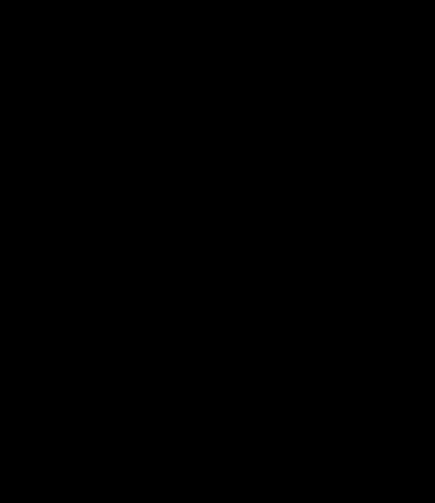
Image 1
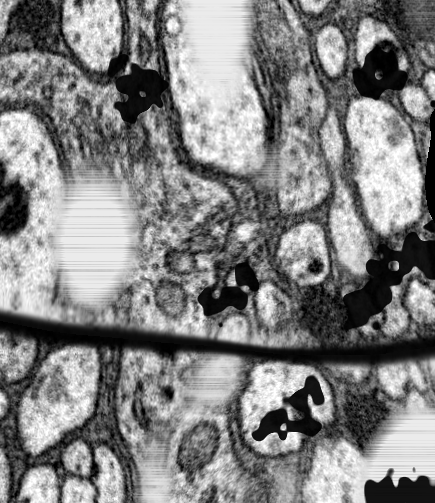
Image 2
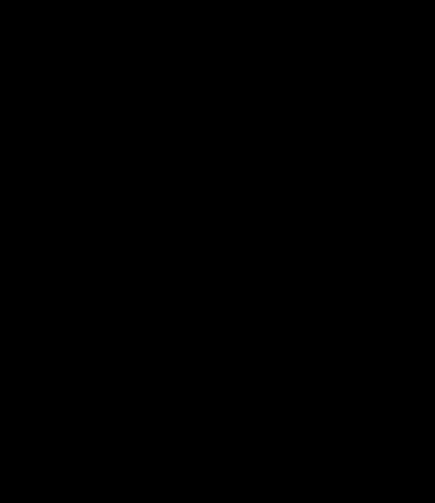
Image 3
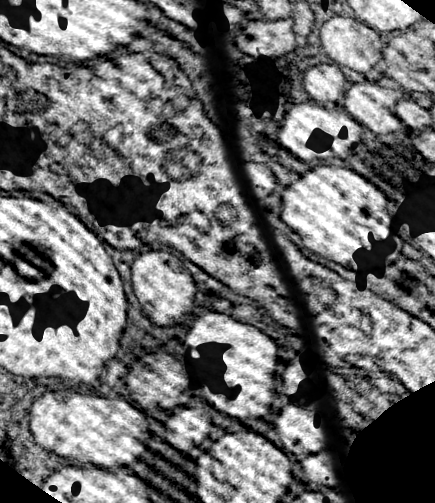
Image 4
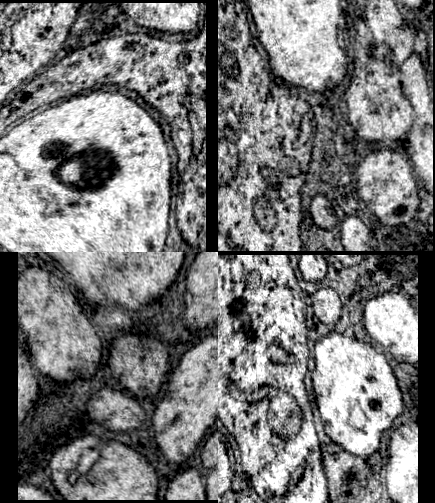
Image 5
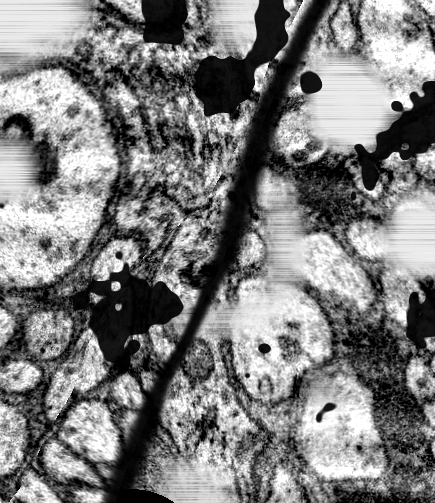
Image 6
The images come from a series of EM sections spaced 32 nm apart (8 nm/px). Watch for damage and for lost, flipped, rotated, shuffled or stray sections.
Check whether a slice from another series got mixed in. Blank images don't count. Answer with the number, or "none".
none

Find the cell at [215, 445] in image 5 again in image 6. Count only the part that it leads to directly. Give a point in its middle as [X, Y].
[128, 392]

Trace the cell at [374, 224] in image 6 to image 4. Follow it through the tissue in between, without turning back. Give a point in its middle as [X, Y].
[325, 82]

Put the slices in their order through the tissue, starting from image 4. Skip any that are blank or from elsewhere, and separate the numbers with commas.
4, 5, 2, 6

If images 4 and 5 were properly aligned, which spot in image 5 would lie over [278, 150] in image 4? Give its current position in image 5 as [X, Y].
[357, 307]

